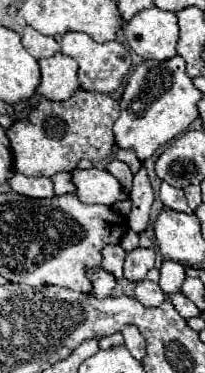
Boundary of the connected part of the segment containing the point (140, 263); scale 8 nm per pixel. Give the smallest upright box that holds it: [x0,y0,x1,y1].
[123,247,155,281]

